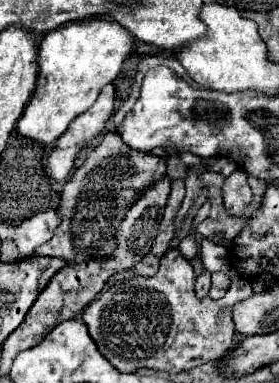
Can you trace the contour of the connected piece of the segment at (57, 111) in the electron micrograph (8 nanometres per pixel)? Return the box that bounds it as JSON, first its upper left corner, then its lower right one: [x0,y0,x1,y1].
[17,17,133,145]

